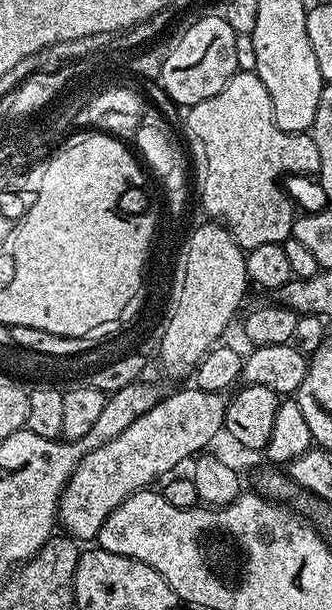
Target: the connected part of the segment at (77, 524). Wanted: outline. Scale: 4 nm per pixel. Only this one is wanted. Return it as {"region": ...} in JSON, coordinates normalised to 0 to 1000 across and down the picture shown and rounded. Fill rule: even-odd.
{"region":[[[563,631],[554,641],[494,646],[479,659],[425,677],[377,710],[268,741],[232,762],[178,816],[172,851],[187,869],[238,887],[283,885],[328,841],[340,841],[364,821],[407,805],[452,800],[464,785],[512,780],[536,759],[633,734],[623,731],[675,705],[684,657],[675,643],[630,644]]]}

